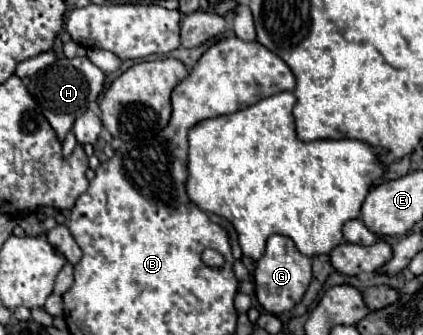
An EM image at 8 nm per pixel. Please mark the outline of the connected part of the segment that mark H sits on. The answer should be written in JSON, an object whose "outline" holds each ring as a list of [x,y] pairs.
{"outline":[[[59,58],[51,66],[39,70],[29,80],[29,92],[37,100],[43,116],[51,124],[51,128],[57,134],[57,140],[63,142],[65,134],[71,130],[77,114],[83,114],[89,106],[89,102],[97,100],[105,84],[105,74],[93,66],[87,58]]]}

